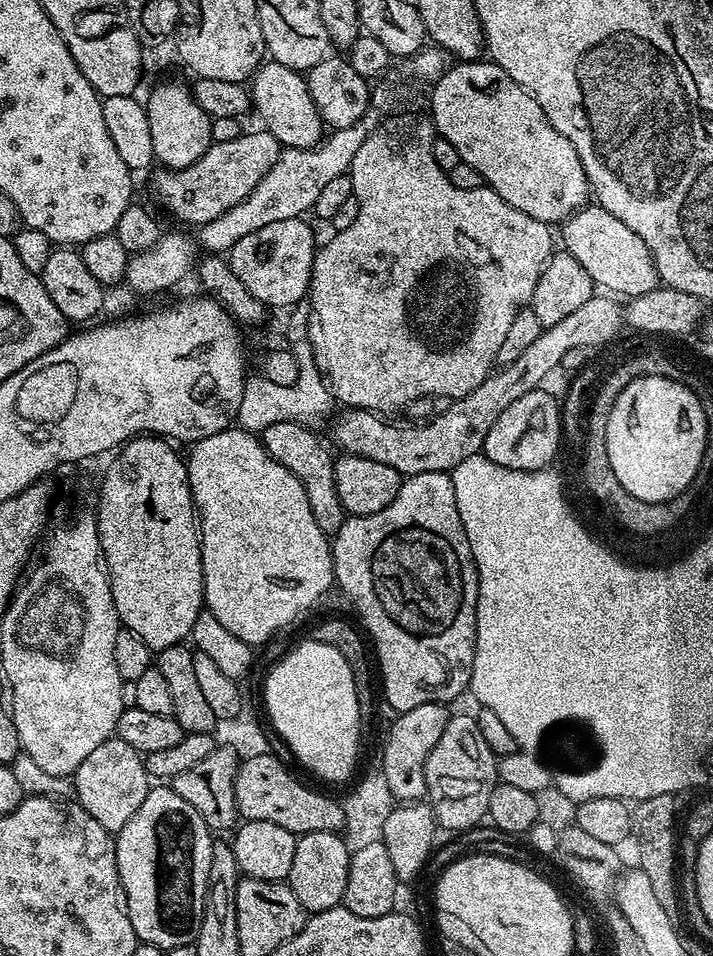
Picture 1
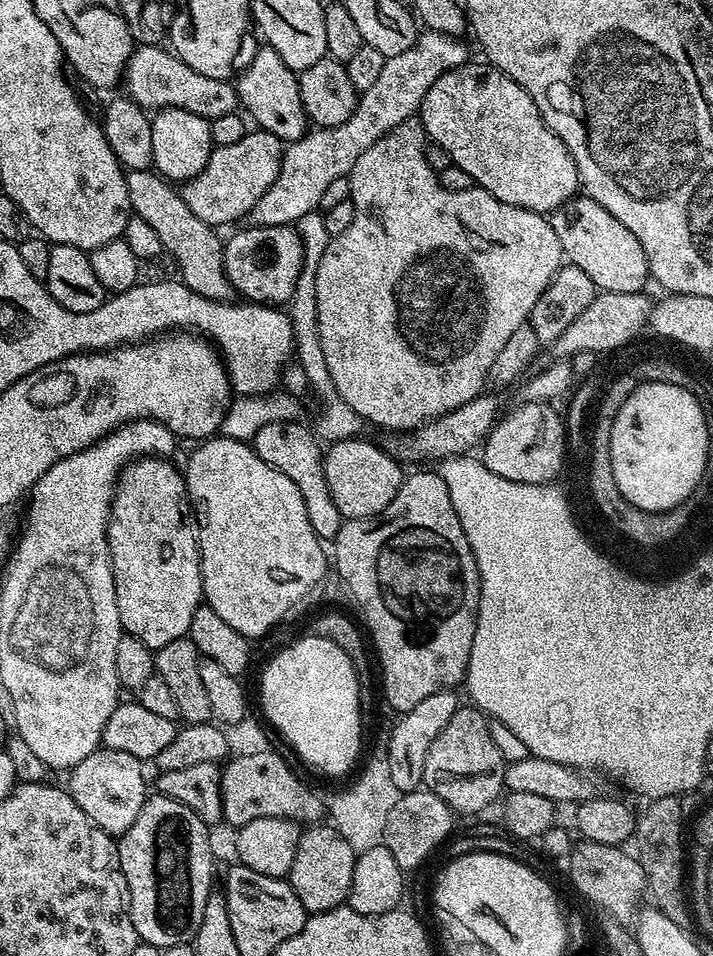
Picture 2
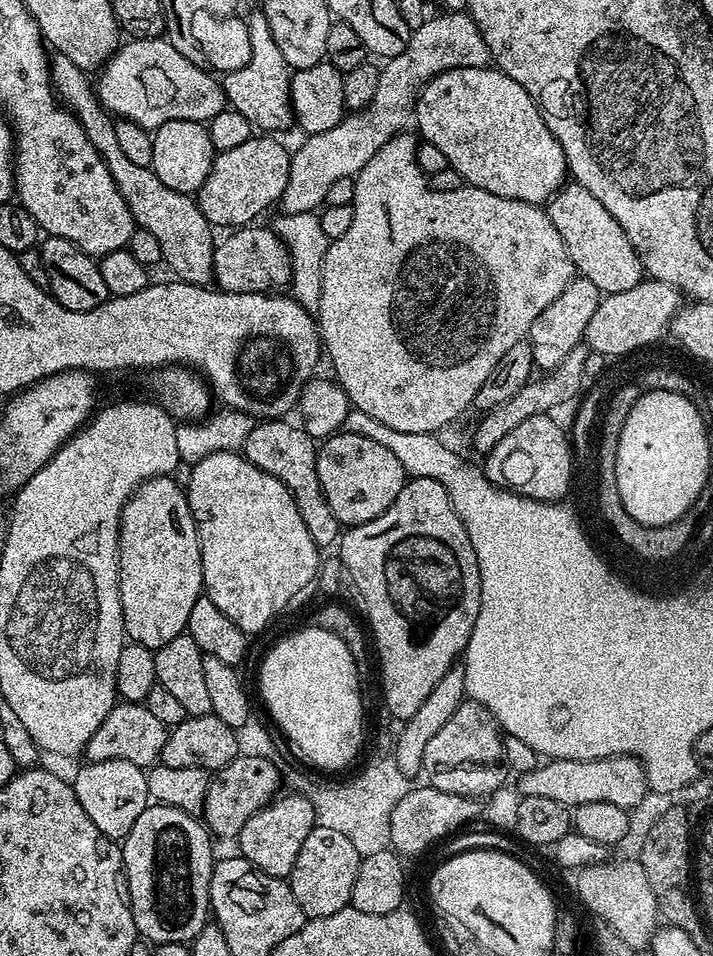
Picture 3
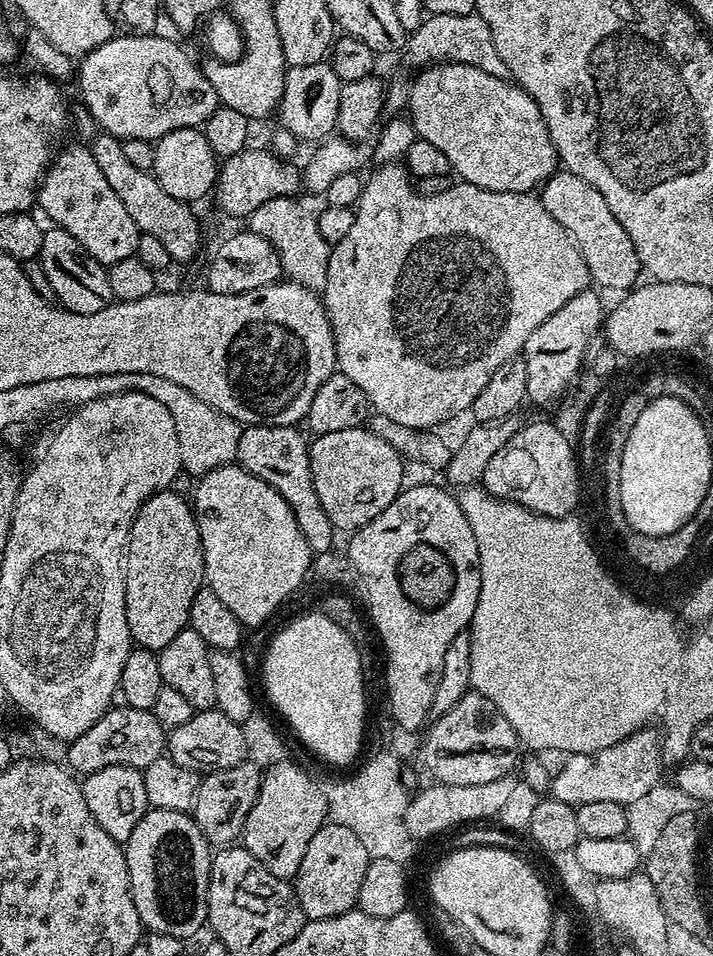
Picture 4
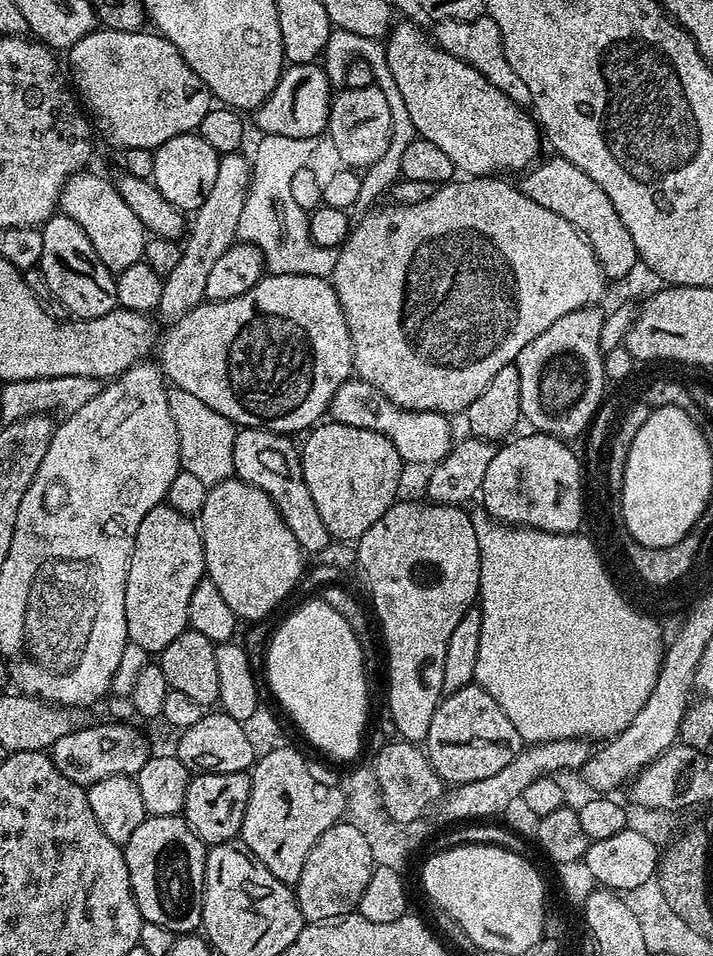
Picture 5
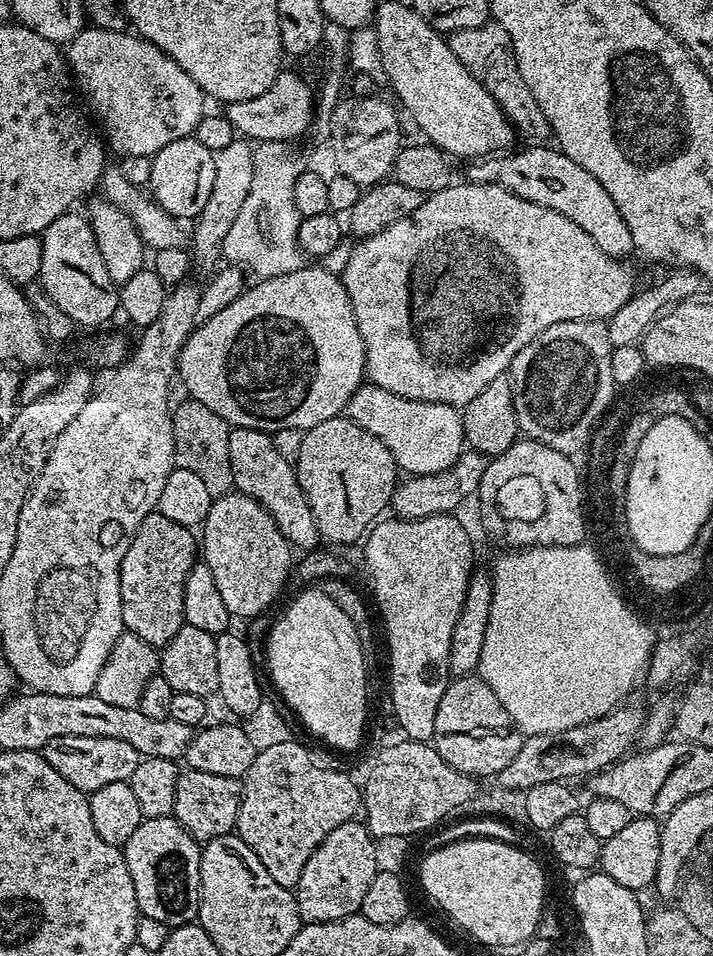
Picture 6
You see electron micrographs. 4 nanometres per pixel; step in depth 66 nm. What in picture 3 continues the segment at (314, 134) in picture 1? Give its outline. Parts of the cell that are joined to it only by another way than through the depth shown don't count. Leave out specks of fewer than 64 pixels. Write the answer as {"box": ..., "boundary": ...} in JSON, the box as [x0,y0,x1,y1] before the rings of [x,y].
{"box":[223,11,293,134],"boundary":[[[263,11],[247,13],[246,23],[250,34],[250,62],[238,70],[227,73],[223,77],[224,95],[227,103],[238,114],[246,114],[246,118],[264,134],[280,134],[288,127],[293,127],[292,114],[292,72],[286,58],[282,58],[282,50],[278,50],[278,42],[274,42],[274,34],[270,34],[270,22],[266,22]]]}

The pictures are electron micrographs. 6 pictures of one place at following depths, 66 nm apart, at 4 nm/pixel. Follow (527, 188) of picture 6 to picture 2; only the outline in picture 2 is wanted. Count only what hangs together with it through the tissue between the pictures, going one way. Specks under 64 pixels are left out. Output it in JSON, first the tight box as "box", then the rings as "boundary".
{"box":[550,194,650,294],"boundary":[[[577,194],[555,208],[550,219],[554,234],[558,234],[560,249],[564,251],[564,260],[584,271],[596,289],[618,294],[634,294],[647,289],[650,273],[642,245],[606,206],[598,206],[598,202],[586,194]]]}

